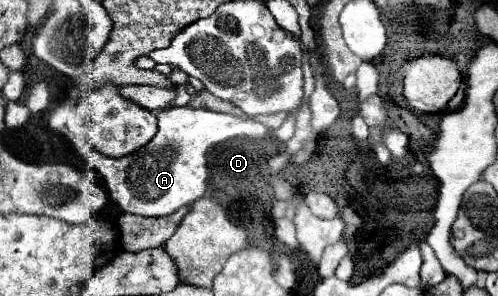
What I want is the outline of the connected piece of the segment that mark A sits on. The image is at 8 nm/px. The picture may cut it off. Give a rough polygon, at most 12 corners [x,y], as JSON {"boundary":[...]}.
{"boundary":[[186,105],[128,157],[72,145],[122,211],[162,217],[204,195],[206,153],[262,123]]}

